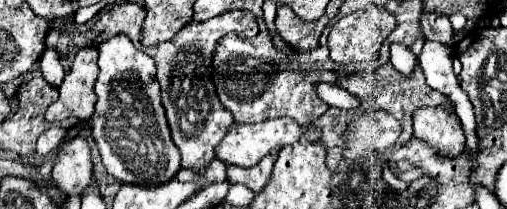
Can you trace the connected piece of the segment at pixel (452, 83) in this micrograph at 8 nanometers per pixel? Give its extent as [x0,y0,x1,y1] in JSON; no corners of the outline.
[418,40,478,160]

